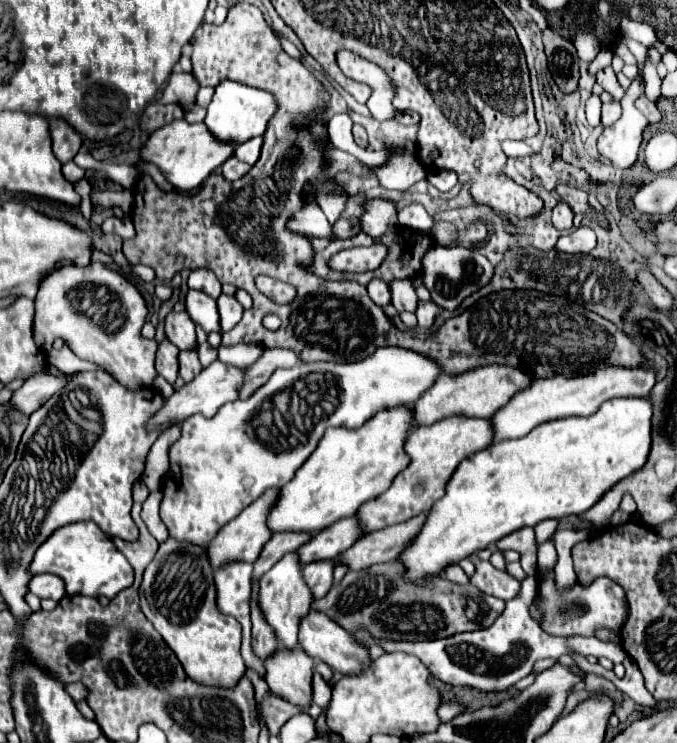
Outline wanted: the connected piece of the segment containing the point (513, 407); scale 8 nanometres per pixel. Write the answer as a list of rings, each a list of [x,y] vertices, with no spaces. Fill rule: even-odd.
[[[607,366],[607,368],[597,368],[593,374],[577,378],[555,376],[549,380],[535,380],[531,382],[531,386],[517,392],[517,396],[513,396],[509,404],[499,408],[493,414],[493,418],[489,418],[493,426],[493,442],[501,442],[507,438],[521,438],[529,434],[535,426],[549,420],[559,420],[569,416],[591,416],[605,400],[611,398],[645,398],[653,388],[653,384],[655,384],[655,372],[651,366],[643,368]]]

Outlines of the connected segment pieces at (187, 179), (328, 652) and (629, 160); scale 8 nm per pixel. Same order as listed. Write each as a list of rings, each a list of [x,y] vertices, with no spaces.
[[[173,120],[149,134],[147,142],[139,150],[139,158],[143,162],[155,164],[163,172],[167,182],[177,190],[189,192],[201,186],[203,180],[233,154],[233,150],[235,148],[231,144],[215,140],[203,122],[189,124],[187,120]]]
[[[309,612],[303,620],[301,620],[301,628],[299,628],[299,644],[301,648],[315,660],[315,662],[325,662],[329,664],[335,672],[341,674],[349,674],[349,676],[357,676],[359,672],[363,672],[365,668],[369,668],[369,664],[373,662],[369,656],[369,648],[365,644],[361,644],[359,640],[353,640],[353,634],[343,630],[341,626],[337,626],[333,620],[329,620],[323,612]]]
[[[621,100],[621,118],[613,126],[605,128],[597,140],[597,150],[621,170],[635,164],[643,131],[649,124],[647,118],[636,108],[635,101]]]

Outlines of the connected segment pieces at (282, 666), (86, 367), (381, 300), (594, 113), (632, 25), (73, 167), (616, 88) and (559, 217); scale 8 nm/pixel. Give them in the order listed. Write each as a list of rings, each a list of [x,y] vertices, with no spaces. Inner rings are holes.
[[[279,650],[269,660],[265,660],[267,676],[265,682],[273,696],[281,696],[297,704],[301,710],[311,706],[311,676],[313,676],[313,660],[301,650]]]
[[[65,344],[60,350],[52,348],[46,354],[47,360],[63,373],[73,373],[78,371],[103,370],[100,366],[88,361],[79,359]]]
[[[373,278],[373,280],[367,284],[367,292],[369,292],[371,300],[373,300],[377,306],[387,306],[387,304],[391,304],[389,282],[379,280],[379,278]]]
[[[593,94],[587,100],[587,122],[591,126],[597,126],[599,124],[599,118],[601,118],[601,100],[599,100],[599,96]]]
[[[623,18],[621,32],[623,32],[623,36],[629,36],[629,38],[641,42],[643,46],[653,46],[655,42],[659,42],[655,30],[645,22],[633,22],[629,18]]]
[[[67,162],[67,164],[63,164],[63,176],[69,178],[71,182],[75,182],[75,180],[79,180],[79,178],[85,176],[85,170],[79,168],[75,162]]]
[[[605,66],[605,68],[601,68],[601,70],[597,72],[597,82],[603,86],[603,90],[607,90],[609,94],[613,94],[615,100],[621,100],[621,98],[623,98],[623,92],[625,92],[625,90],[619,86],[617,76],[615,76],[615,72],[613,72],[611,66]]]
[[[559,202],[555,208],[553,208],[553,226],[557,230],[569,230],[573,224],[571,224],[571,208],[567,202]]]

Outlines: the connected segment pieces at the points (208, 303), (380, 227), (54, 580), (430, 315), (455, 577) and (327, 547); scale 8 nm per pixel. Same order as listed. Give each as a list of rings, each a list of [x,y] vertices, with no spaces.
[[[187,290],[185,308],[187,308],[187,314],[191,316],[191,320],[195,324],[199,324],[205,332],[219,332],[217,304],[211,296],[205,296],[205,292]]]
[[[389,200],[367,202],[367,214],[361,216],[361,224],[363,224],[363,232],[375,238],[387,230],[397,228],[399,222],[397,222],[397,212],[393,202]]]
[[[37,574],[31,578],[29,582],[29,590],[33,594],[37,594],[39,598],[53,598],[53,600],[61,600],[61,596],[65,596],[65,584],[59,576],[53,576],[53,574]]]
[[[419,302],[419,308],[417,308],[417,312],[415,312],[415,316],[417,316],[417,320],[419,320],[419,328],[421,328],[421,330],[429,330],[441,310],[443,310],[443,308],[439,308],[439,306],[433,304],[433,302]]]
[[[453,564],[453,566],[445,568],[443,576],[445,576],[447,580],[453,580],[455,584],[469,584],[469,582],[471,582],[471,580],[469,580],[469,576],[459,568],[459,564]]]
[[[345,518],[335,522],[333,526],[321,530],[319,534],[309,538],[309,544],[303,544],[297,548],[297,556],[301,564],[319,562],[319,560],[331,560],[345,552],[357,538],[361,536],[357,518]]]

